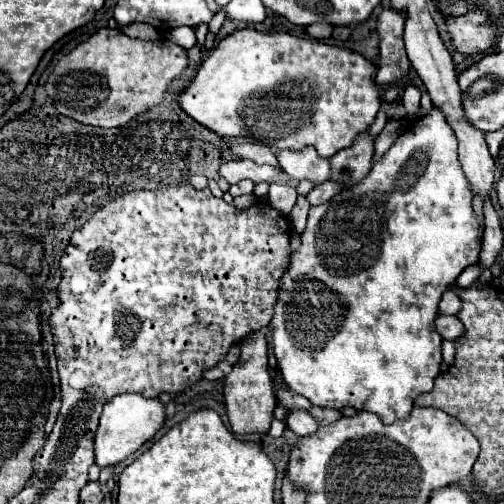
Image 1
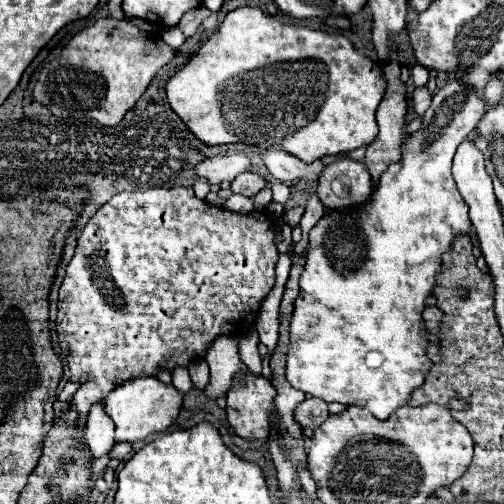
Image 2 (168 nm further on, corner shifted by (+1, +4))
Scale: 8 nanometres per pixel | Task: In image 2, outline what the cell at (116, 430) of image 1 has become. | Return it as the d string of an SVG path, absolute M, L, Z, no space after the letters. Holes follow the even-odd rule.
M145 376L145 378L127 380L121 386L117 386L105 398L105 412L113 418L113 422L117 426L115 440L117 442L123 442L123 440L135 442L135 440L145 440L151 434L165 432L177 418L181 404L183 404L183 394L179 390L175 390L173 384L163 384L155 376Z

